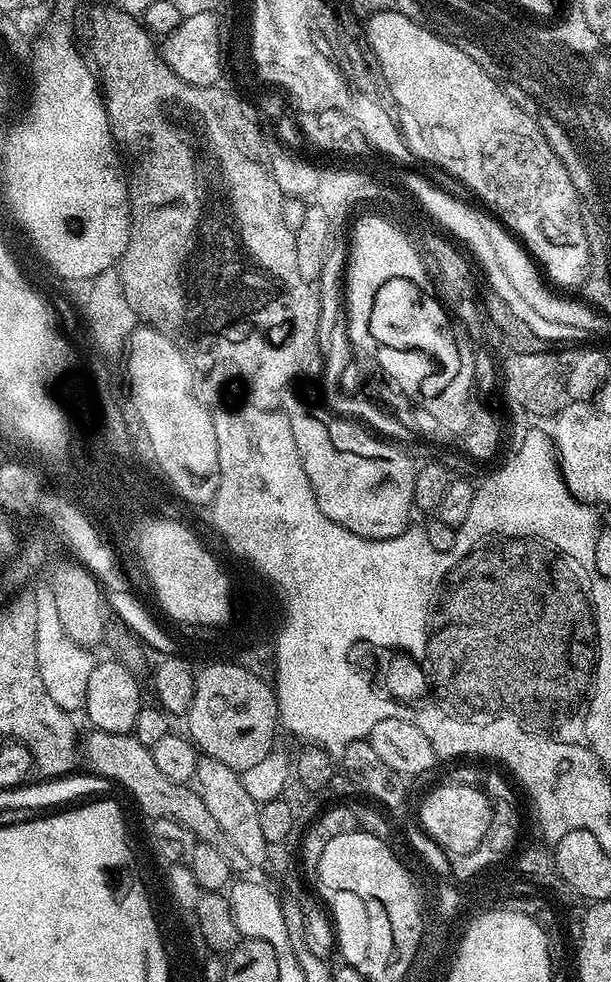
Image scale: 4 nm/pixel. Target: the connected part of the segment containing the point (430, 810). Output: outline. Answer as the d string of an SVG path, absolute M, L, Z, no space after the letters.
M441 783L420 804L418 823L425 835L449 857L461 858L477 850L491 824L493 801L487 792L466 785Z

